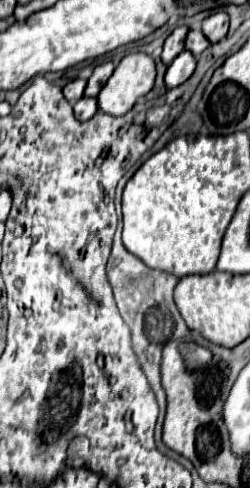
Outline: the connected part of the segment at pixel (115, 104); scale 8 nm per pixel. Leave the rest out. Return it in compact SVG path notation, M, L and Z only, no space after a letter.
M125 55L97 97L99 109L107 115L125 115L139 97L153 89L155 75L157 69L151 55Z

